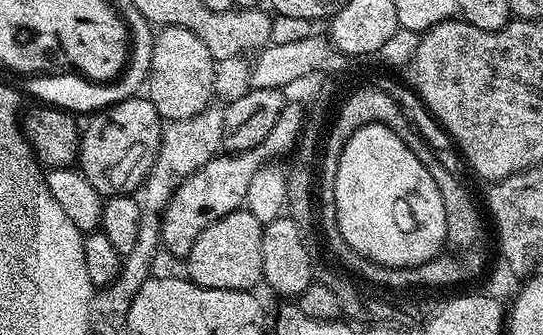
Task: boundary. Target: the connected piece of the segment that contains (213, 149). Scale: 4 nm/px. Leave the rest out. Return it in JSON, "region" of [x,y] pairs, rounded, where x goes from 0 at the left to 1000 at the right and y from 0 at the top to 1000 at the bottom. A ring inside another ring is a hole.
{"region":[[[383,319],[346,355],[317,358],[300,370],[297,433],[273,522],[245,573],[252,618],[258,621],[258,675],[243,749],[230,758],[225,803],[206,848],[179,866],[169,901],[175,943],[188,952],[228,952],[234,922],[249,890],[249,875],[280,821],[280,785],[295,749],[298,719],[298,633],[306,624],[324,558],[379,484],[403,460],[411,373],[411,328]]]}

